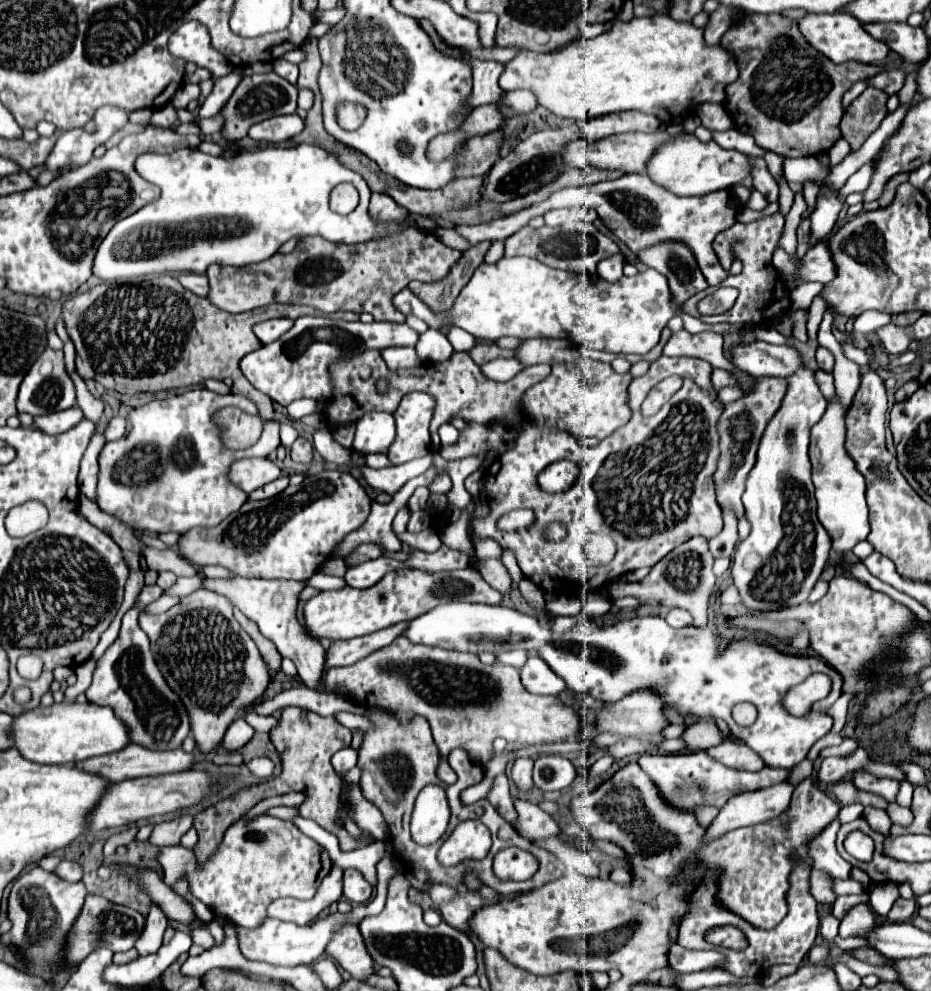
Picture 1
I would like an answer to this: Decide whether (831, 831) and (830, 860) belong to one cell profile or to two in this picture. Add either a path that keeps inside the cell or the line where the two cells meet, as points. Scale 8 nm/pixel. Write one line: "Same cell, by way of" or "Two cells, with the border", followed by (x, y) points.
Same cell, by way of (830, 846)

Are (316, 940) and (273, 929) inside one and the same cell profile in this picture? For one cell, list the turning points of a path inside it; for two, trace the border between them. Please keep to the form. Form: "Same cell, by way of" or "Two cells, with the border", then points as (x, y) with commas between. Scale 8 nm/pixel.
Same cell, by way of (283, 938), (269, 939)

